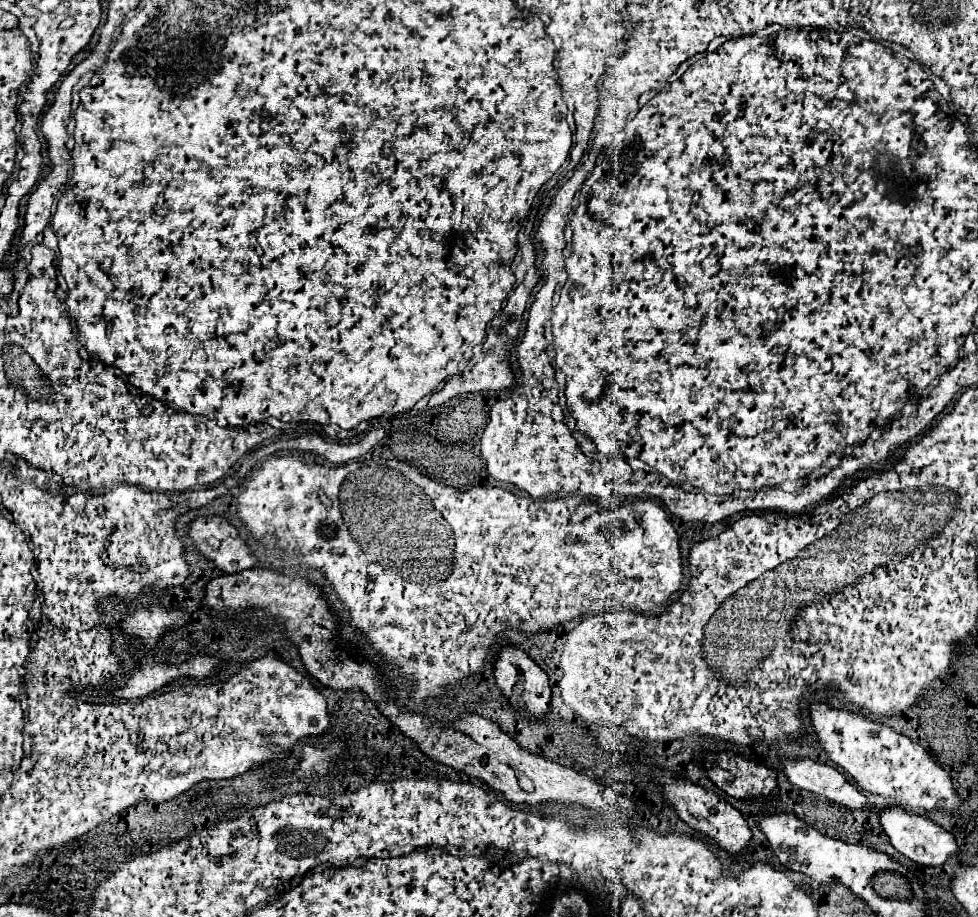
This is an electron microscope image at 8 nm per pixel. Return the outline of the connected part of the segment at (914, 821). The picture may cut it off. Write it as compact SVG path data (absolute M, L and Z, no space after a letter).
M889 806L889 808L879 812L879 820L881 820L881 828L889 836L891 846L897 852L901 852L903 856L907 856L909 860L917 862L917 864L923 864L923 866L941 866L949 858L957 856L957 842L955 842L953 834L947 832L943 826L935 824L933 820L921 816L921 814L907 812L907 810L899 808L899 806Z

